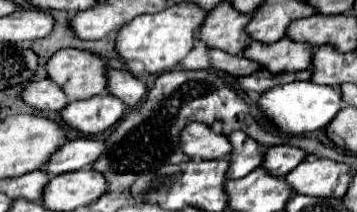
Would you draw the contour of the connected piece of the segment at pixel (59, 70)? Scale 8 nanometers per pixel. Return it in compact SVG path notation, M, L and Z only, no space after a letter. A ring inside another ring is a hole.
M61 49L45 65L53 79L69 97L81 101L107 91L107 67L103 59L81 49Z

